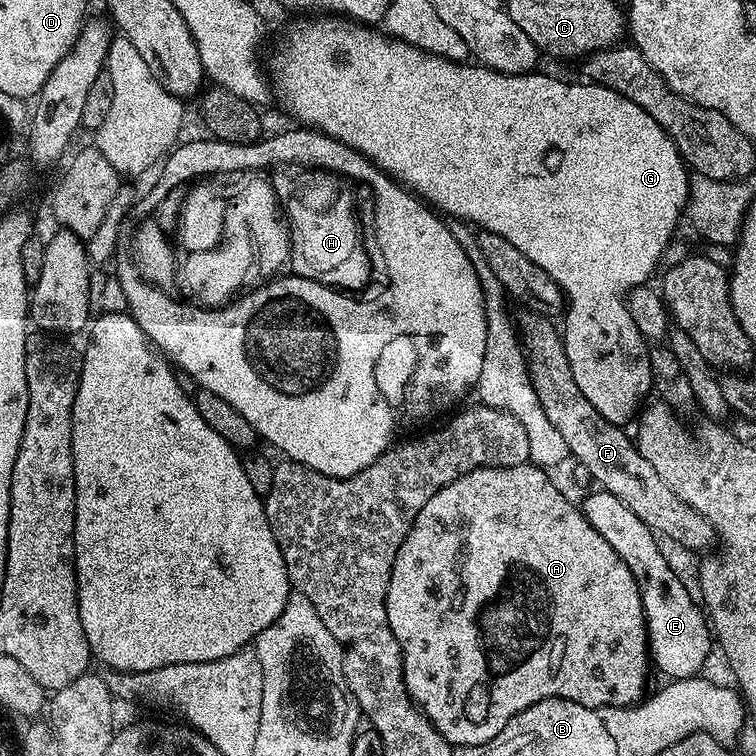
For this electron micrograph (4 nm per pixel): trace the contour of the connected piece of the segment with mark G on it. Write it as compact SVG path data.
M316 14L311 18L296 19L300 20L294 21L284 32L288 41L281 46L280 52L272 56L270 84L274 89L275 99L277 96L284 103L285 110L296 119L293 121L297 125L322 131L330 138L341 140L346 146L377 164L387 176L403 184L437 213L445 217L457 216L460 220L469 220L470 223L477 224L477 229L501 235L546 274L550 274L550 278L564 292L566 311L562 316L562 335L566 358L570 362L570 370L574 370L574 382L578 382L578 390L582 390L582 394L590 401L590 406L594 406L594 410L598 410L602 418L612 424L627 425L627 420L641 411L640 399L647 392L653 391L653 383L650 345L634 324L634 318L628 312L626 297L630 290L651 281L648 279L655 274L656 263L663 258L664 251L680 224L680 216L682 220L688 207L690 169L680 157L680 151L674 146L666 130L662 130L662 126L658 126L658 122L654 122L654 118L650 118L650 114L646 114L642 106L634 106L630 98L622 98L622 94L601 84L578 84L572 80L564 84L557 80L540 80L540 76L528 76L528 80L524 80L522 77L496 72L476 62L447 60L418 50L375 27L357 24L335 14Z

